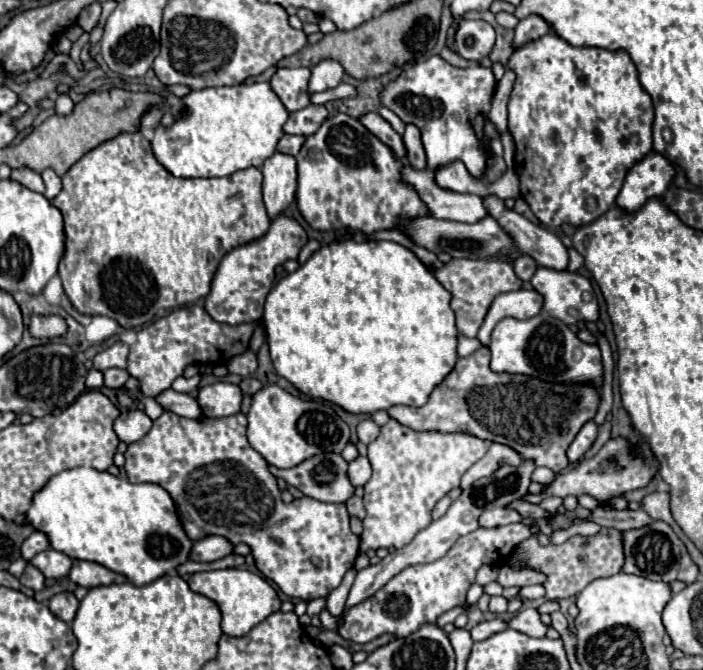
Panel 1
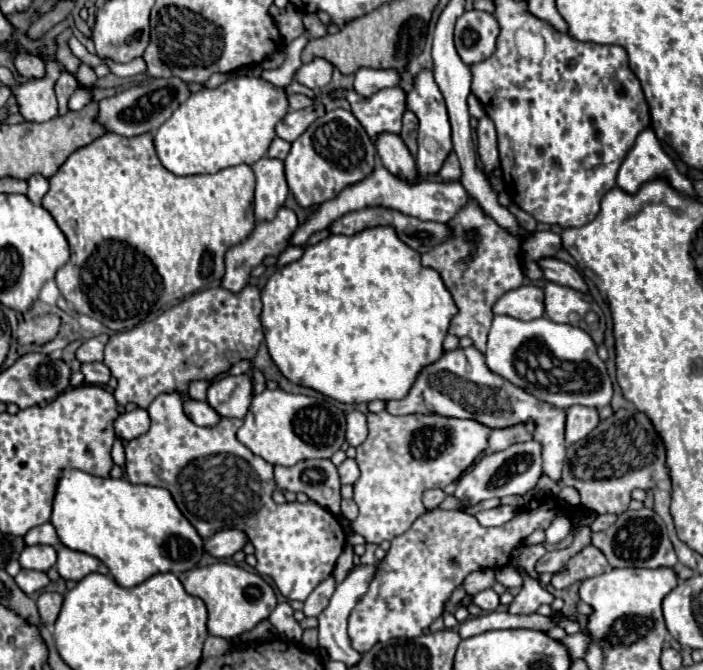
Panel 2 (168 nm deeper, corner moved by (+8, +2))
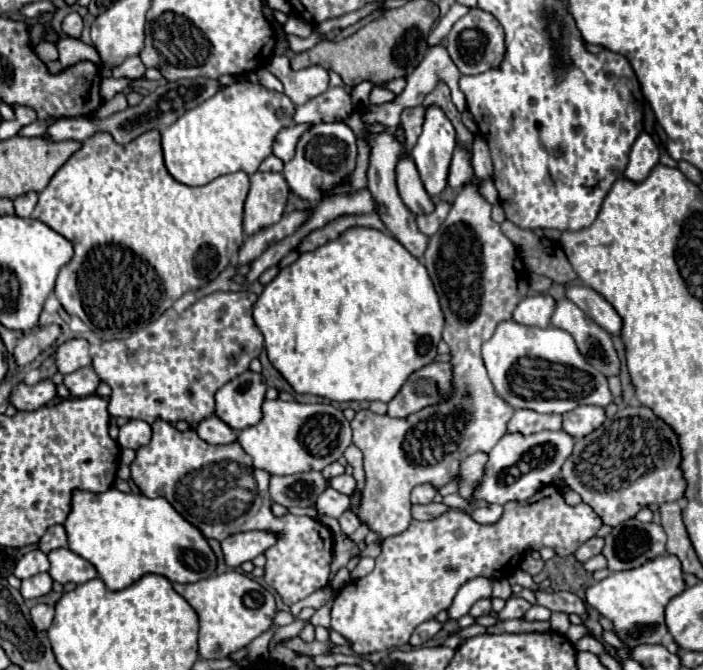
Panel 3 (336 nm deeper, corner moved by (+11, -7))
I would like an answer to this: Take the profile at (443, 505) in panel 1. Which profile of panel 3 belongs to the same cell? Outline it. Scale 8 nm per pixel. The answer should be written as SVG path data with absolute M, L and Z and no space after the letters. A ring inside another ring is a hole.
M419 484L411 492L411 504L429 504L435 494L437 494L437 488L433 484Z

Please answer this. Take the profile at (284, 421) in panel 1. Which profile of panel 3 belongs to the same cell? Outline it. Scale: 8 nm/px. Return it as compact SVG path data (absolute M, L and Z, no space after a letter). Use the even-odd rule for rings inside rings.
M265 400L263 418L259 424L249 426L239 432L237 442L253 458L253 464L269 474L299 474L309 470L323 470L331 462L337 462L345 448L351 444L351 426L341 410L331 404L301 404L301 402L283 402L283 400Z

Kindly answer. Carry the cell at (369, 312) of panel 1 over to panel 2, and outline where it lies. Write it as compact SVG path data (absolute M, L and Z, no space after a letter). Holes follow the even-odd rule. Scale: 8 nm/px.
M374 227L360 235L330 235L304 249L304 255L280 267L262 289L262 329L272 361L294 385L310 387L340 403L358 405L376 399L404 399L418 373L442 355L442 341L456 315L440 273L424 267L420 255L400 243L392 227Z

